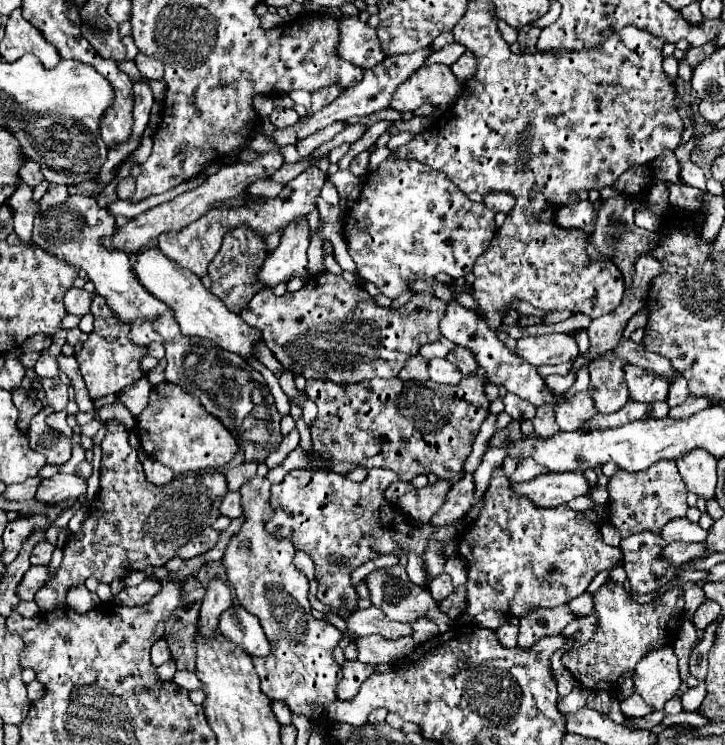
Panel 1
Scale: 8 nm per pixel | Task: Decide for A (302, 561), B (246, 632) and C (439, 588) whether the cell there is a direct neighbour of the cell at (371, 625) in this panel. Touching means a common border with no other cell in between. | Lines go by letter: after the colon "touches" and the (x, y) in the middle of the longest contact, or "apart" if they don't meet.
A: apart
B: apart
C: apart

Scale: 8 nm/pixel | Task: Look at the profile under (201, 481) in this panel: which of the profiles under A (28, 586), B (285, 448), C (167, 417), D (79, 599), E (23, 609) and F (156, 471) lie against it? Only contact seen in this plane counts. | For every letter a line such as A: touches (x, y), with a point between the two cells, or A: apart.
A: touches (39, 589)
B: apart
C: touches (195, 472)
D: touches (69, 590)
E: touches (37, 605)
F: touches (152, 481)

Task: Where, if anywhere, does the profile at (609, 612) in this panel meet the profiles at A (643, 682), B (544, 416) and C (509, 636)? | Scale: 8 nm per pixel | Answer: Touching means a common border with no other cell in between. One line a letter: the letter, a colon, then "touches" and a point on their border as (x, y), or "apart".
A: touches (648, 653)
B: apart
C: apart

